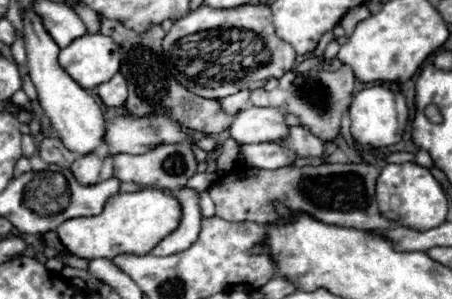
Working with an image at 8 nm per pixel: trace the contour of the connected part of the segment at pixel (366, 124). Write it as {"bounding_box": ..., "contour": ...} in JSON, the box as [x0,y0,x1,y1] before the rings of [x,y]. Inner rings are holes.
{"bounding_box":[350,84,408,148],"contour":[[[380,84],[364,88],[354,96],[354,100],[350,104],[350,120],[352,120],[350,132],[358,142],[370,144],[370,146],[376,146],[376,148],[392,146],[402,138],[406,122],[408,122],[406,100],[400,92],[396,94],[396,92],[392,92],[392,90],[388,90]]]}

